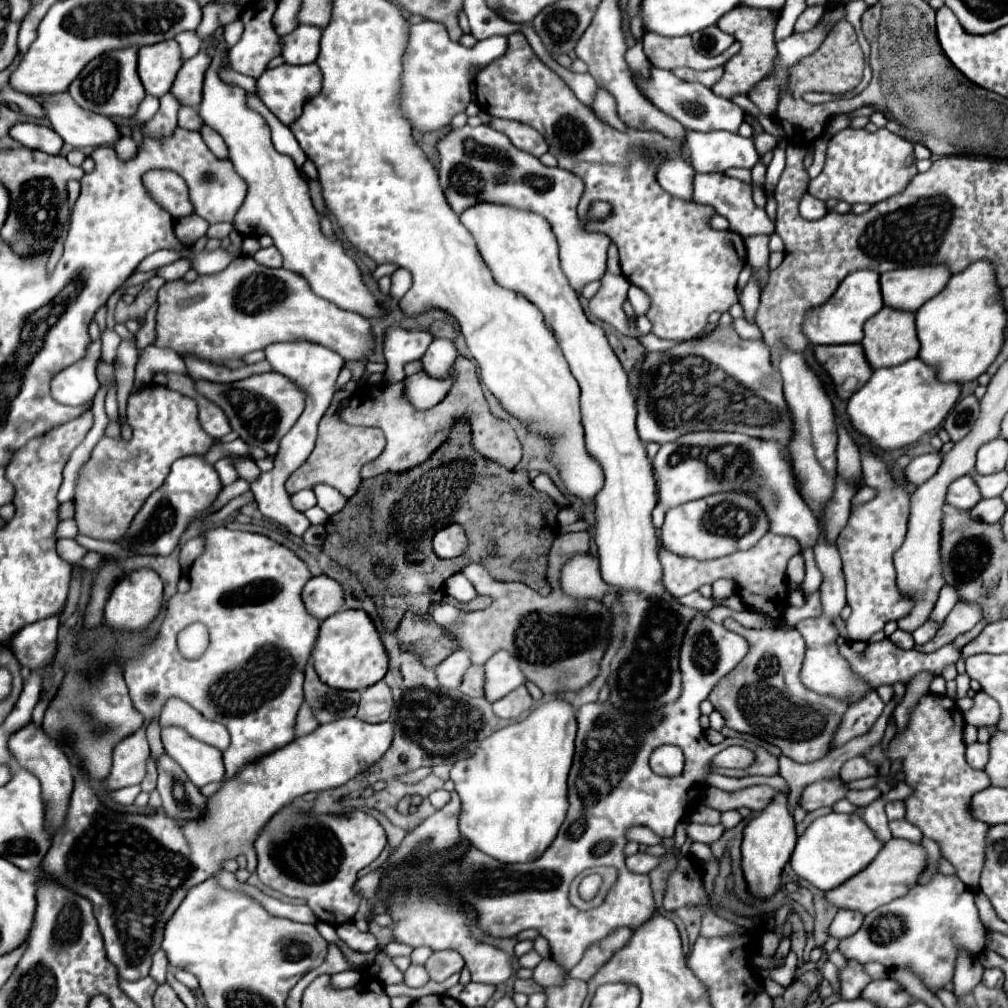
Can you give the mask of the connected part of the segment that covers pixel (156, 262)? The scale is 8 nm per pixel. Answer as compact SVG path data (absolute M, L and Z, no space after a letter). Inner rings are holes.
M163 249L163 251L157 251L157 253L149 255L147 259L143 259L143 261L137 265L135 273L155 271L155 269L159 269L159 267L163 267L163 265L169 265L169 263L177 261L177 259L179 259L179 255L177 255L175 251L167 251L167 249Z

